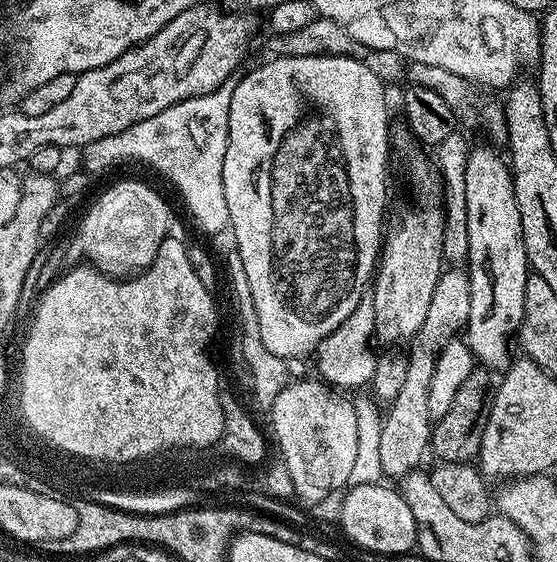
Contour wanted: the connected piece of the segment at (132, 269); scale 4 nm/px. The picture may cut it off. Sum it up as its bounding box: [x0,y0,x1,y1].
[70,181,170,278]

